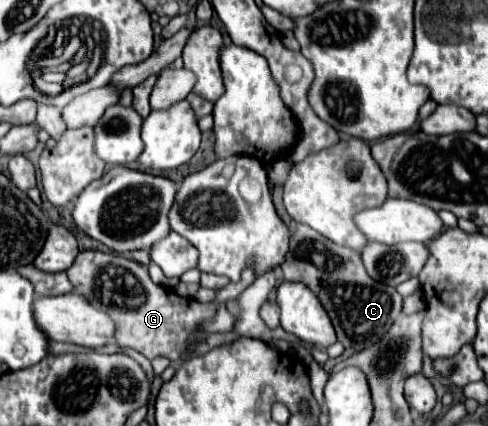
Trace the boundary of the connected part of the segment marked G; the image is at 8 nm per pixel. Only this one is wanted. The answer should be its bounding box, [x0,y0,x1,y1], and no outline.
[66,251,214,365]

